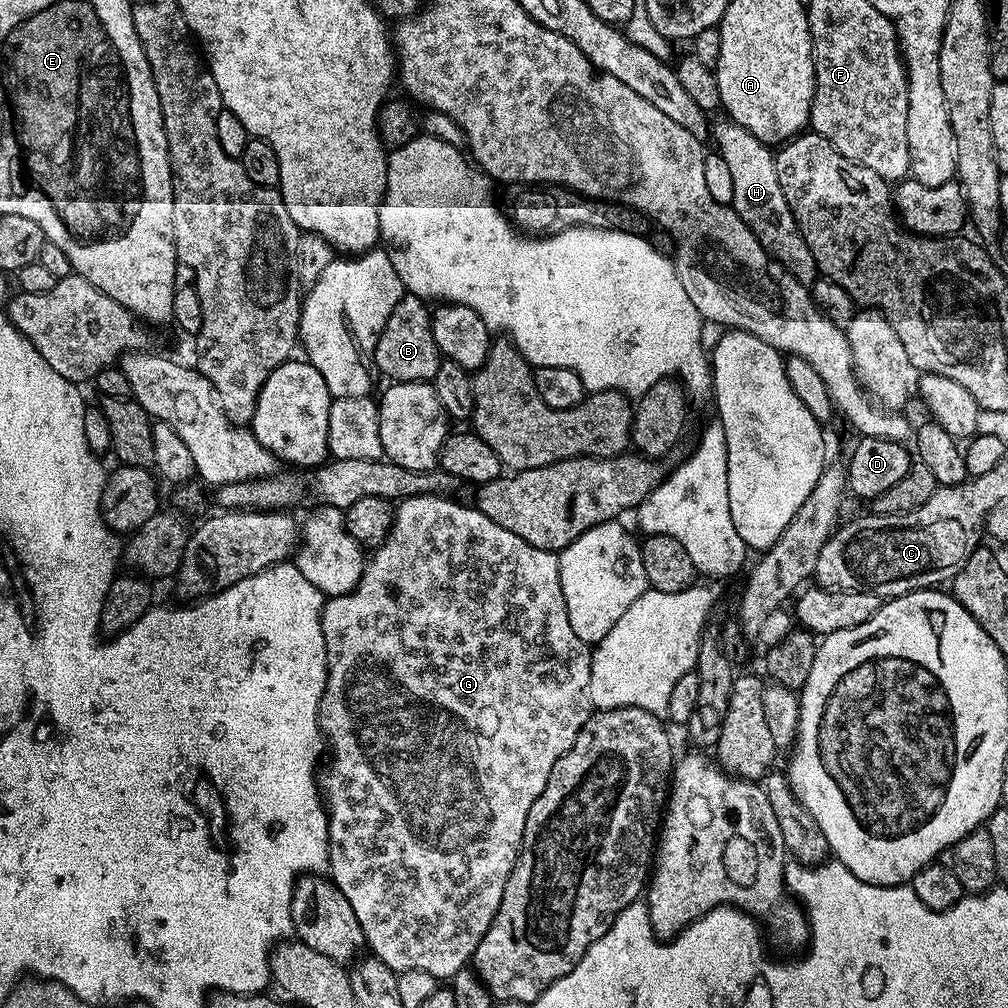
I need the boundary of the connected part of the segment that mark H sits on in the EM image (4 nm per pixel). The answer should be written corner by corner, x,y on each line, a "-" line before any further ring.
723,118
712,126
712,138
716,140
717,151
723,154
726,164
733,175
734,198
731,207
742,218
742,222
756,235
758,242
773,261
779,262
801,282
812,282
817,279
818,269
814,262
814,254
810,254
810,246
806,246
800,227
796,224
796,214
788,204
784,188
778,181
776,158
773,149
761,142
758,137
749,132
746,127
730,118

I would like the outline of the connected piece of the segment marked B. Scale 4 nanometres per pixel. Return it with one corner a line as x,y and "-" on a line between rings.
411,294
401,296
394,310
390,310
390,318
386,318
386,326
376,343
375,371
385,372
389,376
387,379
392,382
402,380
428,382
435,376
441,359
438,346
434,342
429,305
418,296

